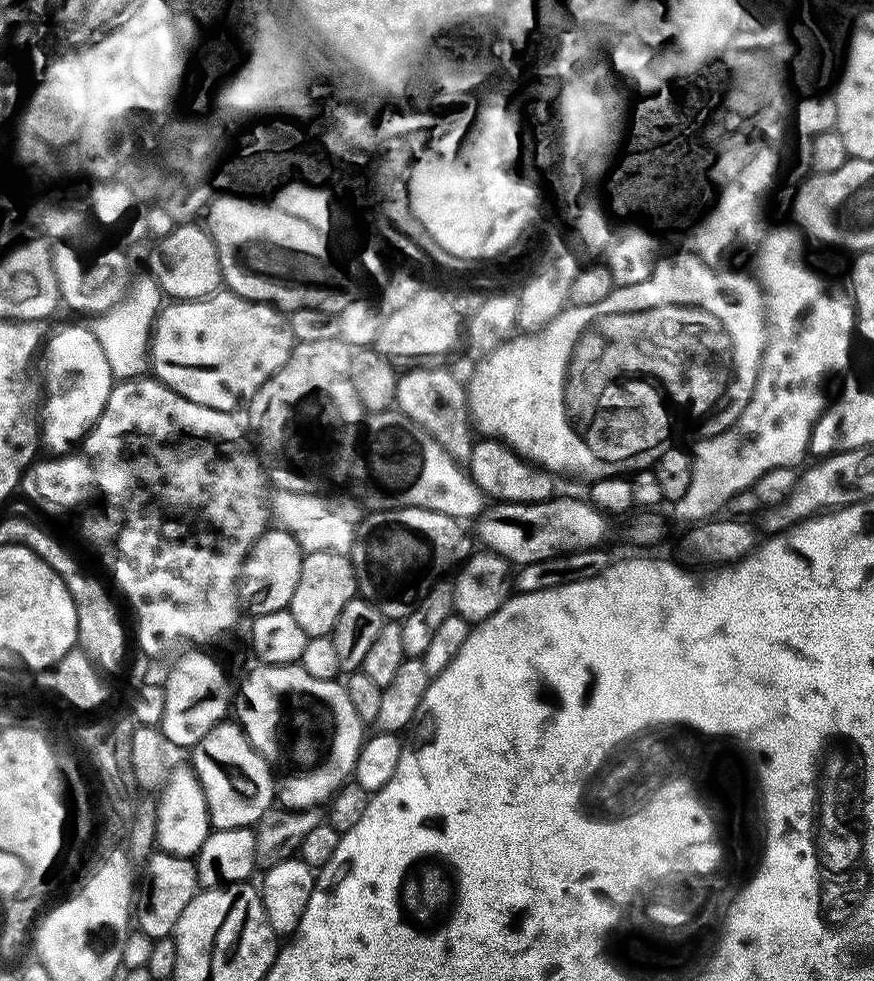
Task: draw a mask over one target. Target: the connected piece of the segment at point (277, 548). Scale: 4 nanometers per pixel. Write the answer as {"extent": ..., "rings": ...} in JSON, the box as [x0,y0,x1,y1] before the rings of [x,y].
{"extent":[236,528,304,617],"rings":[[[270,528],[264,532],[248,552],[243,563],[240,564],[239,576],[236,578],[236,597],[240,602],[241,609],[251,617],[285,611],[291,605],[294,589],[298,586],[303,557],[304,552],[301,545],[293,534],[281,528]]]}

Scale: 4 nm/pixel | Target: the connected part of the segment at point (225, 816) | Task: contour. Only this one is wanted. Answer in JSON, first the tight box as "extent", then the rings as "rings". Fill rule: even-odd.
{"extent":[190,723,278,829],"rings":[[[228,723],[216,724],[214,730],[210,730],[206,738],[202,738],[202,742],[198,742],[190,749],[190,756],[192,756],[190,767],[202,786],[202,794],[206,798],[208,807],[208,818],[213,829],[252,828],[269,815],[268,807],[271,806],[272,800],[274,804],[278,796],[278,780],[275,775],[272,777],[273,765],[256,752],[251,739],[244,735],[244,730],[239,723]]]}

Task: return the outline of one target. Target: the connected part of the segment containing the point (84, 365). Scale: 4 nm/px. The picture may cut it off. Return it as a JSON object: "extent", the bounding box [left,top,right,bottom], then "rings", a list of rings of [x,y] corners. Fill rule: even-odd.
{"extent":[40,324,114,456],"rings":[[[70,324],[47,337],[44,346],[44,360],[57,381],[48,386],[49,391],[42,406],[40,430],[41,443],[54,456],[67,455],[74,442],[83,441],[89,429],[95,424],[105,408],[106,399],[114,383],[112,367],[95,331],[88,325]]]}

